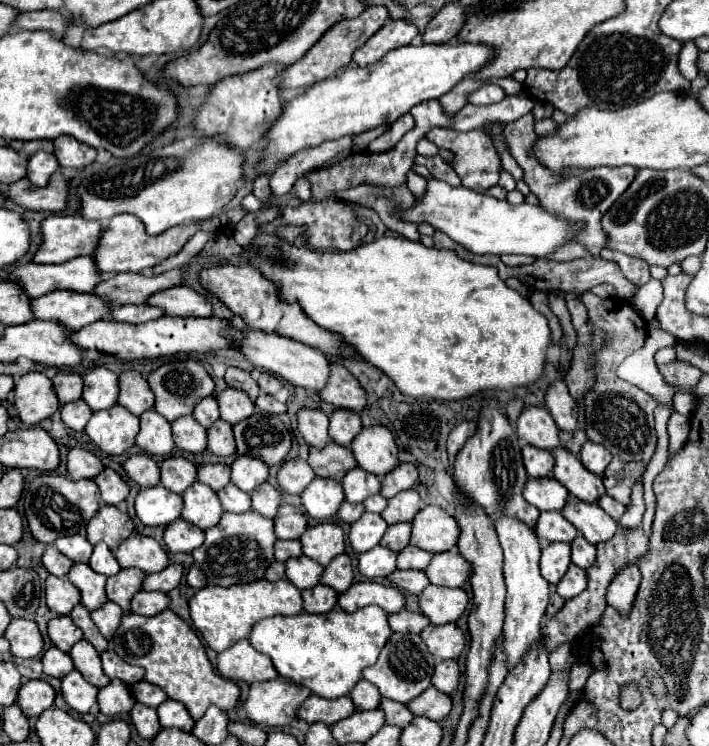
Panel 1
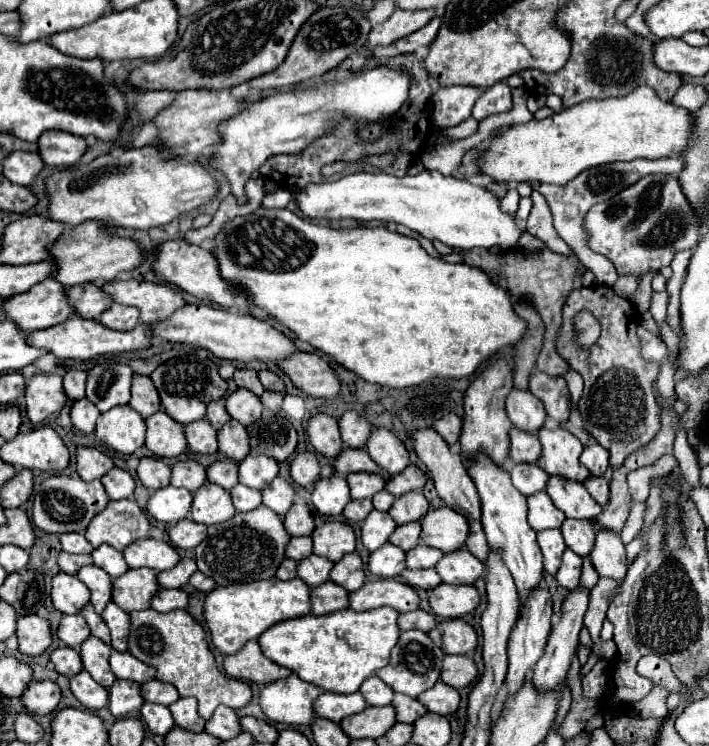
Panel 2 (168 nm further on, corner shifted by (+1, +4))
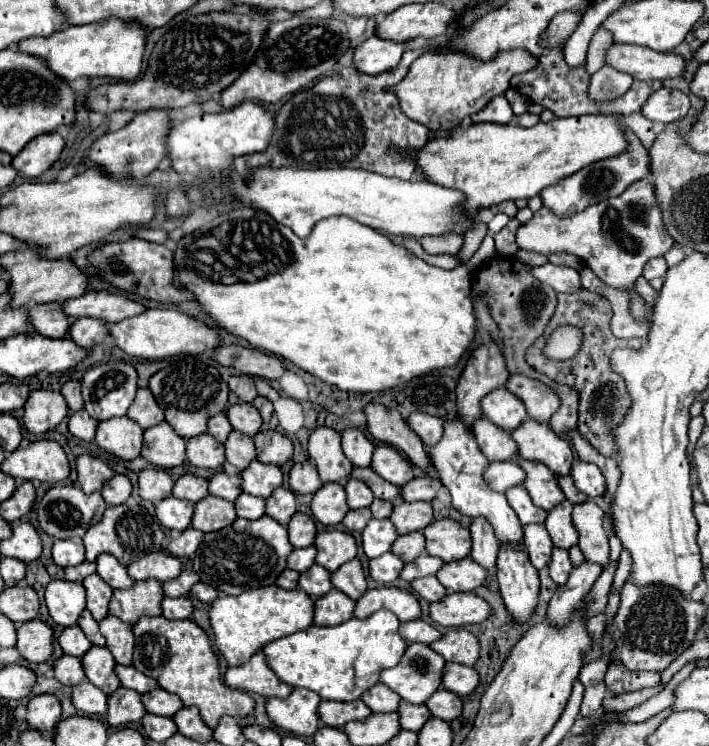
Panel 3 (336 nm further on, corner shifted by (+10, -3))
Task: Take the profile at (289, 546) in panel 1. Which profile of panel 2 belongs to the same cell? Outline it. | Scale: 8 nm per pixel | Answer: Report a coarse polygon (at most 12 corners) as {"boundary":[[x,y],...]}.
{"boundary":[[291,537],[285,557],[301,561],[313,553],[311,537]]}

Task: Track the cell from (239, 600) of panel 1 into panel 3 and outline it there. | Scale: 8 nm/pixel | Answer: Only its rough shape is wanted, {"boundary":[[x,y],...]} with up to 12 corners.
{"boundary":[[300,588],[212,602],[220,654],[242,666],[268,642],[310,628]]}

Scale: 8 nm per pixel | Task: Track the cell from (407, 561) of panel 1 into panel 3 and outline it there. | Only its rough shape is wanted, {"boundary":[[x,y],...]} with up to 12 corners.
{"boundary":[[418,556],[404,566],[400,578],[412,582],[442,568],[440,558]]}

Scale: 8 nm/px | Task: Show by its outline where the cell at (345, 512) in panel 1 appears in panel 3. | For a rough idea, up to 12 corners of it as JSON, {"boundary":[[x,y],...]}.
{"boundary":[[368,508],[350,510],[342,524],[362,532],[372,518]]}

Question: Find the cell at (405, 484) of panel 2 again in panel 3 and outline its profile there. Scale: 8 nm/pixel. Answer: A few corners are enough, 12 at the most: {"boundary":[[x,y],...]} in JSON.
{"boundary":[[414,478],[402,488],[406,502],[432,502],[442,482]]}

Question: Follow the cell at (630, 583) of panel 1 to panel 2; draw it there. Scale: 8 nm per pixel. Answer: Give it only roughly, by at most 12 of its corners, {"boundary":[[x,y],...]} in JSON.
{"boundary":[[597,529],[599,577],[623,581],[629,561],[619,535]]}

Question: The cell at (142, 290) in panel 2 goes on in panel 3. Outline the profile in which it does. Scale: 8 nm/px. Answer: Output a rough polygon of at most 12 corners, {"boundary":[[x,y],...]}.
{"boundary":[[100,290],[66,300],[68,318],[120,322],[144,312],[126,296]]}

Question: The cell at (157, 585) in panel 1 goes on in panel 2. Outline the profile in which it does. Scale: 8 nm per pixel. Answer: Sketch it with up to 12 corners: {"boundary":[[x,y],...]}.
{"boundary":[[181,559],[175,569],[157,573],[163,589],[185,585],[197,565],[193,559]]}

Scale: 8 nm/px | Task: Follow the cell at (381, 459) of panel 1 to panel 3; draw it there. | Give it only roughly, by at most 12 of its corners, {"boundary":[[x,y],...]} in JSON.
{"boundary":[[376,446],[370,468],[404,486],[414,478],[412,464],[396,448]]}

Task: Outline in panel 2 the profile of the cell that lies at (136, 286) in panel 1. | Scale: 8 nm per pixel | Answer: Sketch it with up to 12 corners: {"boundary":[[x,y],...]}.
{"boundary":[[97,283],[67,289],[77,315],[99,319],[111,297]]}

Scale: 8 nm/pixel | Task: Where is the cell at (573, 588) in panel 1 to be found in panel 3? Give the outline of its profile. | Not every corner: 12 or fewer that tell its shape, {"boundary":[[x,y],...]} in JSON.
{"boundary":[[554,548],[550,578],[564,584],[572,570],[568,550]]}

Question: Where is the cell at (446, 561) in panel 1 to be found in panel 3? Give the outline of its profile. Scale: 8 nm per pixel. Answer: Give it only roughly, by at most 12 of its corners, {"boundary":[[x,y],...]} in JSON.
{"boundary":[[472,558],[444,564],[436,578],[448,592],[474,592],[486,568]]}

